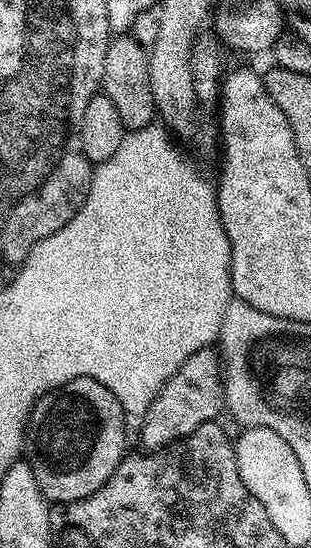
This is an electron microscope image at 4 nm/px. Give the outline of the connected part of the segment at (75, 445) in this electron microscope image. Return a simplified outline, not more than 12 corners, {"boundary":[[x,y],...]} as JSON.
{"boundary":[[91,378],[34,403],[28,461],[47,502],[84,500],[128,453]]}

